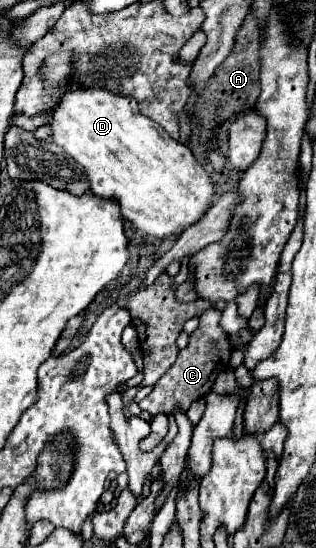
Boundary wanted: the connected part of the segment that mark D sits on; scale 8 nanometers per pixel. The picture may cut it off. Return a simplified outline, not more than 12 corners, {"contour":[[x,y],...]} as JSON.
{"contour":[[71,53],[41,67],[51,141],[163,239],[215,187],[133,97],[79,89]]}

